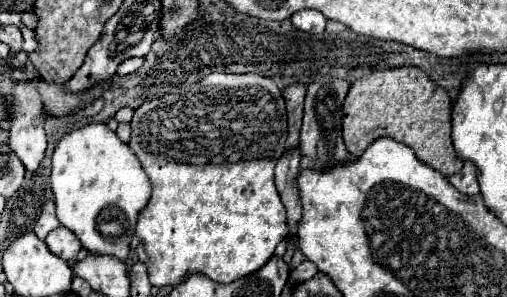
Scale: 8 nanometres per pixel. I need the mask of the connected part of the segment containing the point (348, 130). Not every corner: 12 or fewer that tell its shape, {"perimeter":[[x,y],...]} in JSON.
{"perimeter":[[418,66],[374,70],[344,100],[352,156],[380,136],[462,170],[452,102]]}

